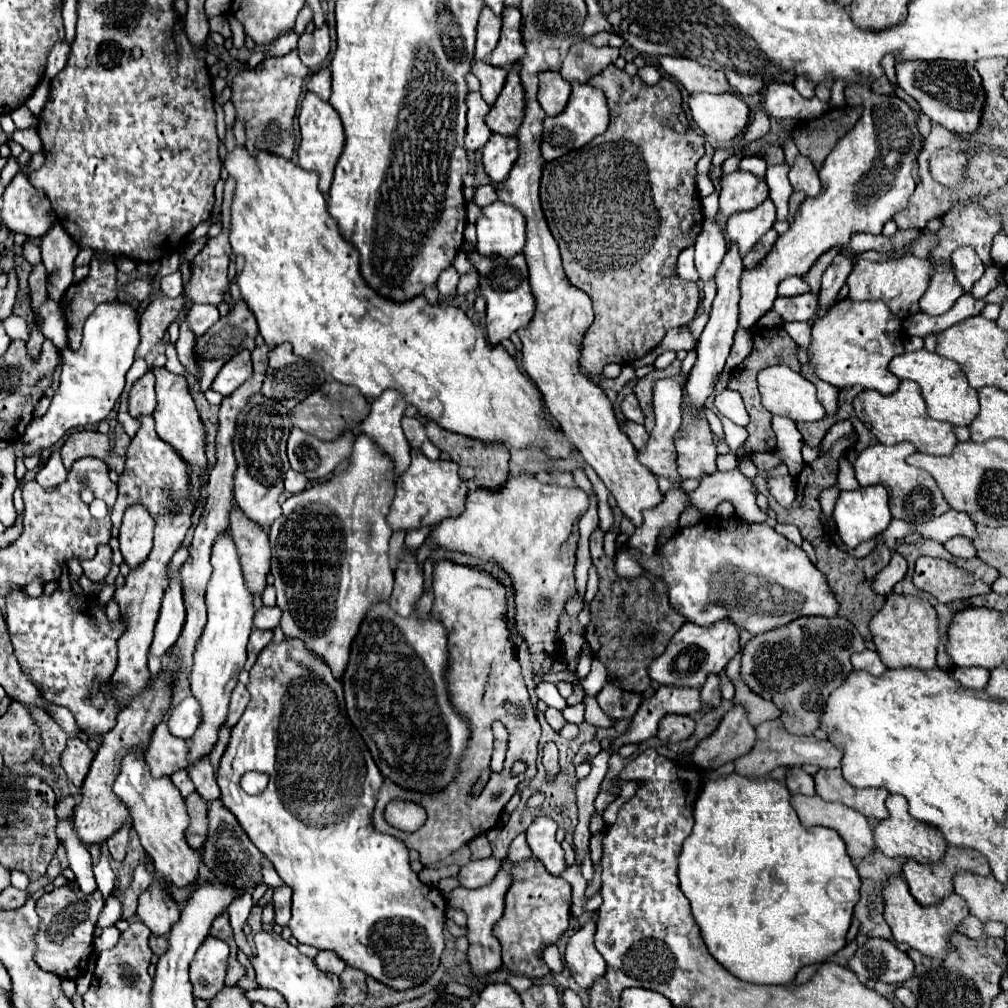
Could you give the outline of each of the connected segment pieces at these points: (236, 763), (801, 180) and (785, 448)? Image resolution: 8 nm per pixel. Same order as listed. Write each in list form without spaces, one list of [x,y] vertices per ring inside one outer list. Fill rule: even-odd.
[[[284,640],[282,644],[274,644],[270,642],[258,656],[256,664],[250,670],[250,682],[248,682],[248,692],[250,692],[250,702],[242,714],[242,718],[236,722],[236,726],[232,728],[232,738],[230,744],[226,746],[226,752],[220,760],[218,766],[218,786],[220,786],[220,800],[222,804],[238,818],[240,826],[244,828],[244,832],[248,834],[248,838],[254,842],[254,846],[274,864],[278,876],[284,880],[284,884],[288,884],[294,890],[292,896],[292,918],[288,922],[288,928],[292,930],[292,936],[300,942],[300,944],[308,944],[314,946],[318,950],[334,950],[348,966],[358,968],[362,972],[366,972],[368,976],[372,976],[374,980],[386,984],[392,990],[408,990],[414,986],[424,984],[434,970],[440,966],[440,956],[444,952],[444,936],[442,936],[442,928],[444,928],[444,914],[446,914],[446,906],[444,900],[438,906],[432,900],[432,888],[424,886],[418,876],[414,874],[414,870],[410,870],[410,858],[408,858],[408,848],[396,840],[394,836],[376,832],[372,826],[372,810],[376,804],[376,794],[380,790],[380,782],[384,780],[384,776],[380,774],[378,766],[372,760],[372,754],[366,746],[366,742],[360,738],[358,732],[354,732],[354,726],[346,714],[344,708],[344,692],[342,692],[342,682],[336,680],[332,676],[332,672],[328,670],[328,666],[314,658],[312,652],[306,650],[304,642],[300,640]],[[246,772],[264,772],[268,774],[270,782],[266,786],[266,790],[258,796],[246,798],[244,790],[240,788],[240,778]]]
[[[796,156],[796,162],[788,172],[788,180],[794,190],[804,192],[806,196],[818,196],[822,190],[818,170],[812,166],[812,162],[806,156]]]
[[[774,416],[772,428],[777,440],[776,451],[783,463],[788,466],[790,475],[795,477],[804,466],[801,453],[803,438],[796,428],[796,422],[786,416]]]

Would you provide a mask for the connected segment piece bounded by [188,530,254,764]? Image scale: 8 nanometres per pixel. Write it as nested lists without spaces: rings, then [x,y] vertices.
[[[226,530],[212,548],[212,578],[206,588],[206,606],[208,606],[208,622],[202,630],[202,636],[196,642],[194,664],[190,670],[190,692],[200,702],[200,716],[202,722],[188,746],[188,764],[194,764],[198,758],[204,758],[212,752],[218,742],[218,730],[224,724],[228,714],[230,692],[238,682],[238,672],[244,668],[246,662],[246,644],[252,630],[254,618],[254,604],[252,596],[248,594],[240,570],[240,560],[236,554],[236,546]]]

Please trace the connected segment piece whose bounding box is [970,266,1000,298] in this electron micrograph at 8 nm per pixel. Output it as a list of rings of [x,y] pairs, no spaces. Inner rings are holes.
[[[988,266],[984,276],[976,282],[976,286],[970,288],[970,294],[974,298],[984,298],[992,288],[996,288],[998,284],[998,274],[1000,274],[1000,268],[998,266]]]

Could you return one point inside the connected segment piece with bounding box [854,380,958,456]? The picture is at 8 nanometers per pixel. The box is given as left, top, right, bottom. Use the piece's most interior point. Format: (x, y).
(901, 416)

